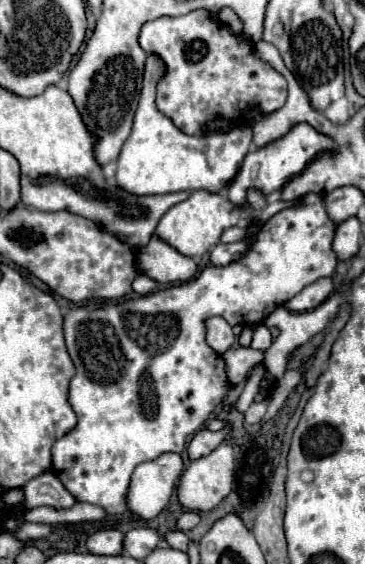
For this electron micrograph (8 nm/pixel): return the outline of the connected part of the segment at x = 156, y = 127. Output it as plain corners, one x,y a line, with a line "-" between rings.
149,55
145,61
143,89
135,111
133,129
119,153
115,181
121,189
133,195
161,195
195,189
217,193
235,177
241,161
245,159
253,137
251,127
233,127
225,133
185,135
155,107
155,85
163,73
165,63
157,55

